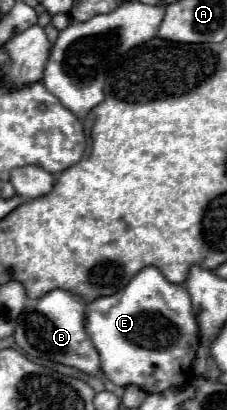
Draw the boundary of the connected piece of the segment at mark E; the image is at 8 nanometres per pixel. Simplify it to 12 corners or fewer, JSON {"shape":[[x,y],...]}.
{"shape":[[156,266],[86,304],[116,386],[190,380],[200,328]]}

